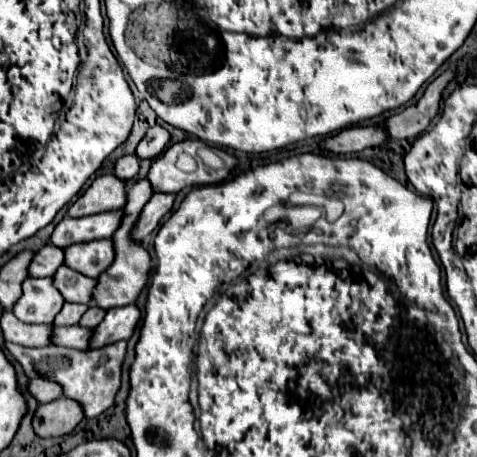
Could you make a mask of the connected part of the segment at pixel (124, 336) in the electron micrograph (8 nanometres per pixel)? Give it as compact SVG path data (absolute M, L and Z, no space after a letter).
M134 304L108 310L104 320L92 332L88 348L92 350L92 348L102 348L106 344L118 342L118 340L128 340L138 320L140 320L140 310Z

